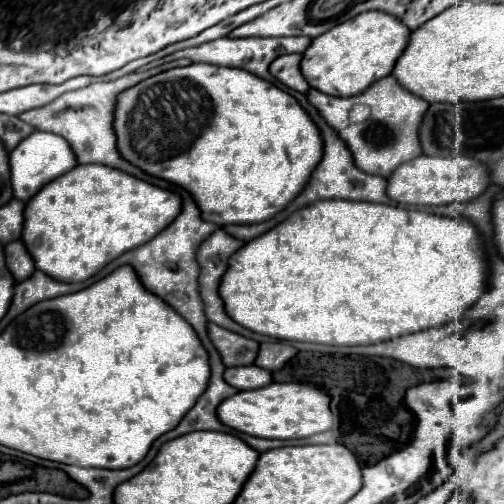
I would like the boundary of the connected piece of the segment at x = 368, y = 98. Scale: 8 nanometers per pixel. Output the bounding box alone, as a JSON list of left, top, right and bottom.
[308,76,430,178]

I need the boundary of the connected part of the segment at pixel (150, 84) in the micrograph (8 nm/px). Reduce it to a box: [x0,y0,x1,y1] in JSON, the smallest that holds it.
[114,64,320,226]

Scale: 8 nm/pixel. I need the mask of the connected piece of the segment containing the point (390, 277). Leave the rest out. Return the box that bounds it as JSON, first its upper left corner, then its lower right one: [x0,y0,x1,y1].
[220,200,488,346]

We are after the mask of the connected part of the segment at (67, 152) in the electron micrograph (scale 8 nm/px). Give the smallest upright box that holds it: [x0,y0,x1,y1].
[10,130,76,202]

